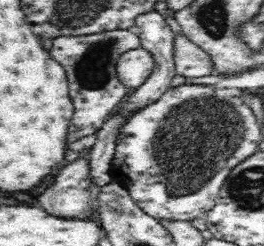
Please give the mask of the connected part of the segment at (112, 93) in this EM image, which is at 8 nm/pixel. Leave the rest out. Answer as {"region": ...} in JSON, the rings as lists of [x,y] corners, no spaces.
{"region":[[[103,30],[81,36],[59,37],[53,41],[51,57],[65,67],[74,112],[67,131],[67,143],[93,135],[116,112],[130,91],[117,77],[117,60],[127,51],[140,48],[135,30]]]}

